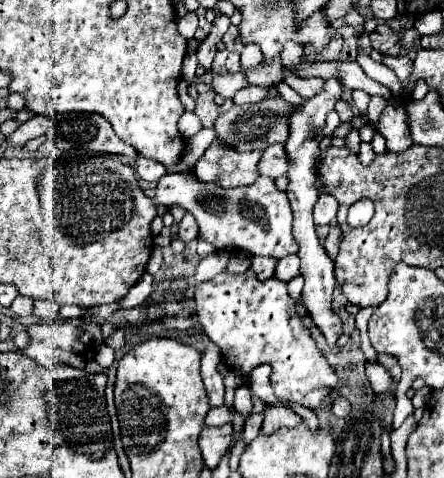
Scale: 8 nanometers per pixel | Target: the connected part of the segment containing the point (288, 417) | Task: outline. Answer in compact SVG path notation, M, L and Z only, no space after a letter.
M267 404L263 410L263 424L261 424L261 432L263 434L273 434L277 428L297 428L303 420L301 416L297 416L293 410L285 408L285 406L277 406L277 404Z

